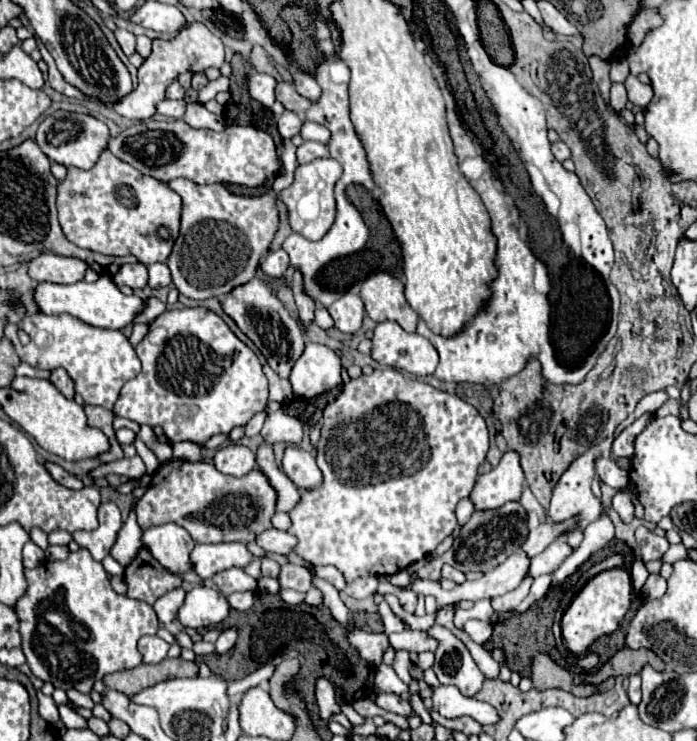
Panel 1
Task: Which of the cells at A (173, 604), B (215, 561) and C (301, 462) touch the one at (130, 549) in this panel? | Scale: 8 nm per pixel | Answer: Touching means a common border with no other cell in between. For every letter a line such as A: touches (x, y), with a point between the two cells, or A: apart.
A: apart
B: apart
C: apart

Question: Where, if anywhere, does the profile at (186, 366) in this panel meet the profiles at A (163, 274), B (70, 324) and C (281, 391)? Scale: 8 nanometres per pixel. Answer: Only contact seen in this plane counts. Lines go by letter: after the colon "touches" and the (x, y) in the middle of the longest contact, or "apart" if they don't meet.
A: apart
B: touches (129, 378)
C: touches (267, 382)

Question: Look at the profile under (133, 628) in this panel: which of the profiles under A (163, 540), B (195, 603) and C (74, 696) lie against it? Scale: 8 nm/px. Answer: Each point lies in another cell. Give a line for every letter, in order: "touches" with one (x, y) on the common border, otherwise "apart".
A: apart
B: apart
C: touches (77, 690)

